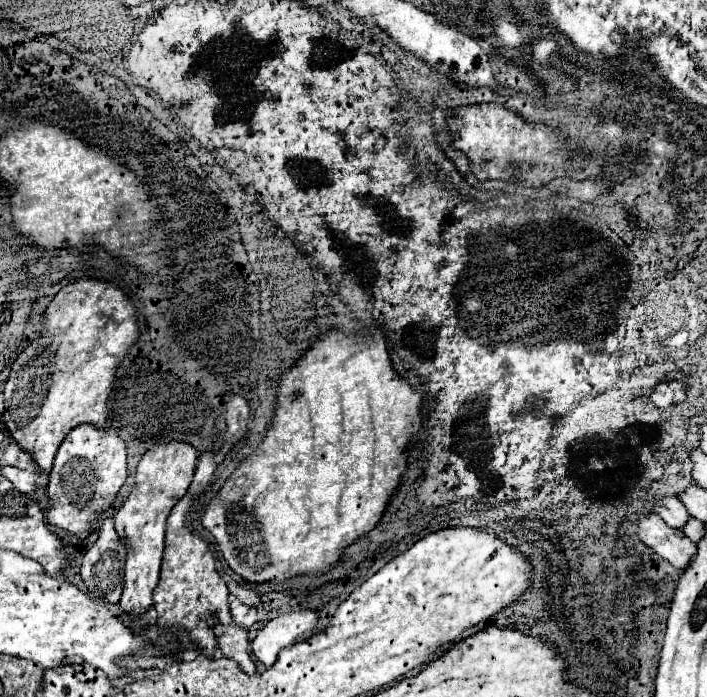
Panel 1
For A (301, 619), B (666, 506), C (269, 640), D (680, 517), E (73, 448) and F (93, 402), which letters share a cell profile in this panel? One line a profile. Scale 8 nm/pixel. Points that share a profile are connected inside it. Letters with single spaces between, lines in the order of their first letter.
A C
B D
E
F

